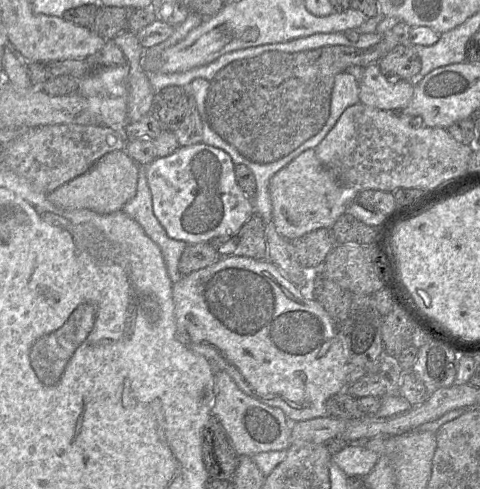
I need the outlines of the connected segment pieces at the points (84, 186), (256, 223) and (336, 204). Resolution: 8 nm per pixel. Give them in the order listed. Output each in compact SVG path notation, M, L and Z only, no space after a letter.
M116 150L102 156L87 172L61 185L47 198L64 209L89 209L99 214L117 212L135 196L138 174L139 165L125 150Z
M257 212L235 234L215 237L209 243L221 257L245 256L268 260L267 223Z
M309 149L276 172L270 180L272 223L286 240L295 240L317 229L331 229L359 192L340 183L334 173Z

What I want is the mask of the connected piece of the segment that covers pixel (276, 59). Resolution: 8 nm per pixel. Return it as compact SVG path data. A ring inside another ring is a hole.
M387 32L381 35L376 45L367 49L334 45L296 53L269 51L228 64L210 82L197 78L183 88L194 98L202 119L202 143L225 151L235 165L266 164L287 156L322 129L330 112L337 74L351 66L366 67L378 63L384 54L398 45L392 32Z

